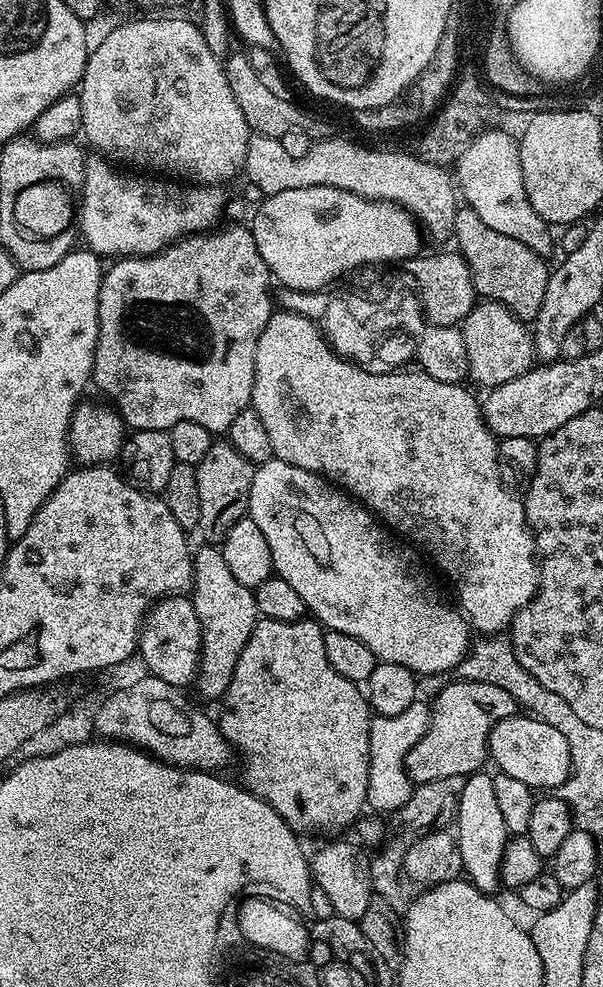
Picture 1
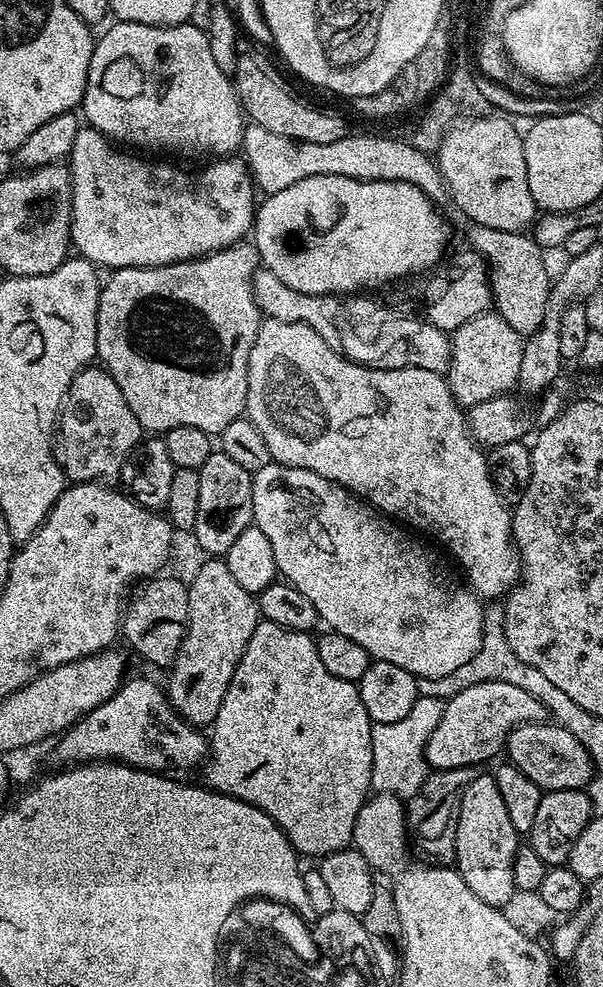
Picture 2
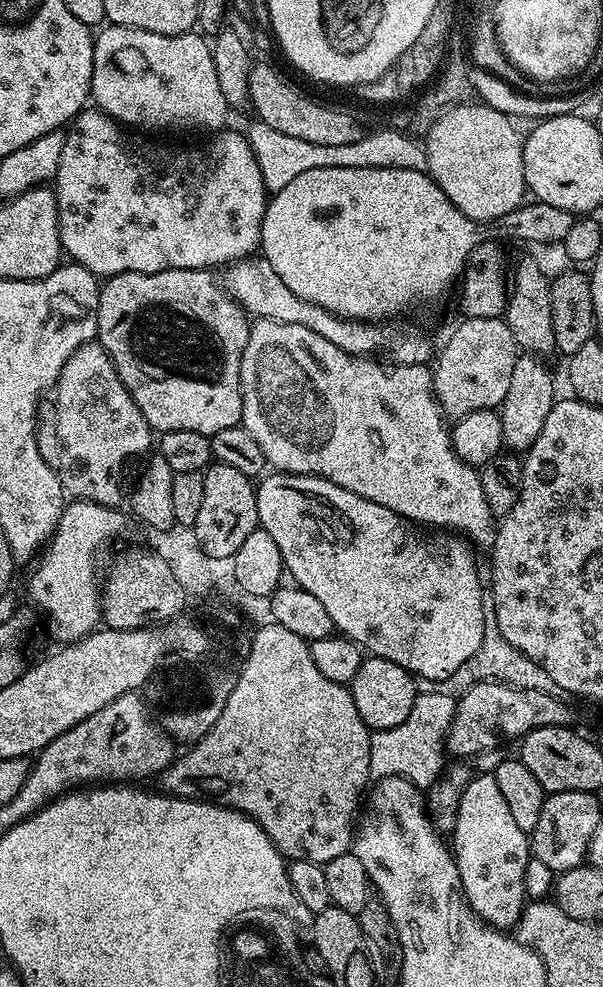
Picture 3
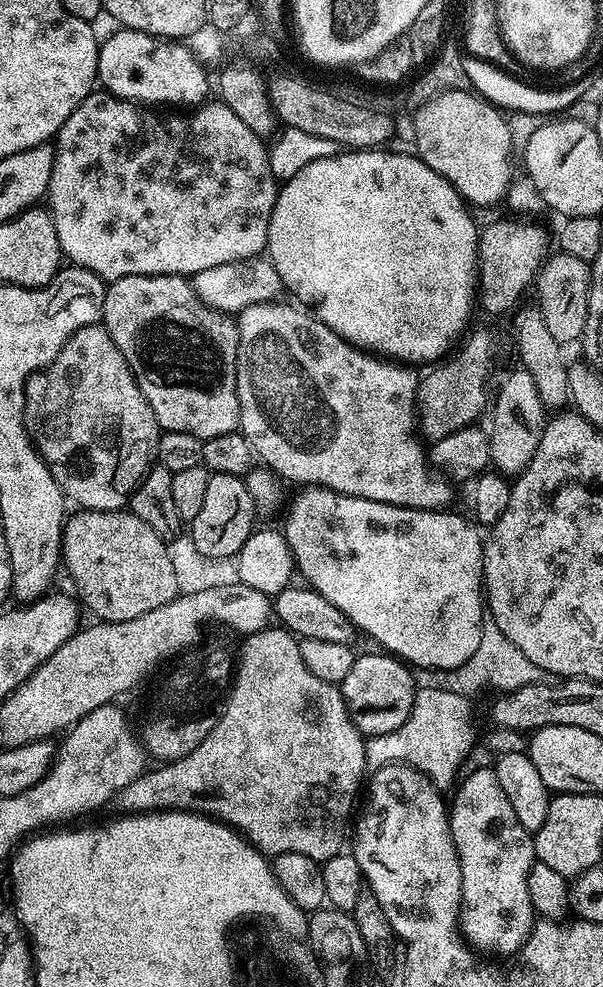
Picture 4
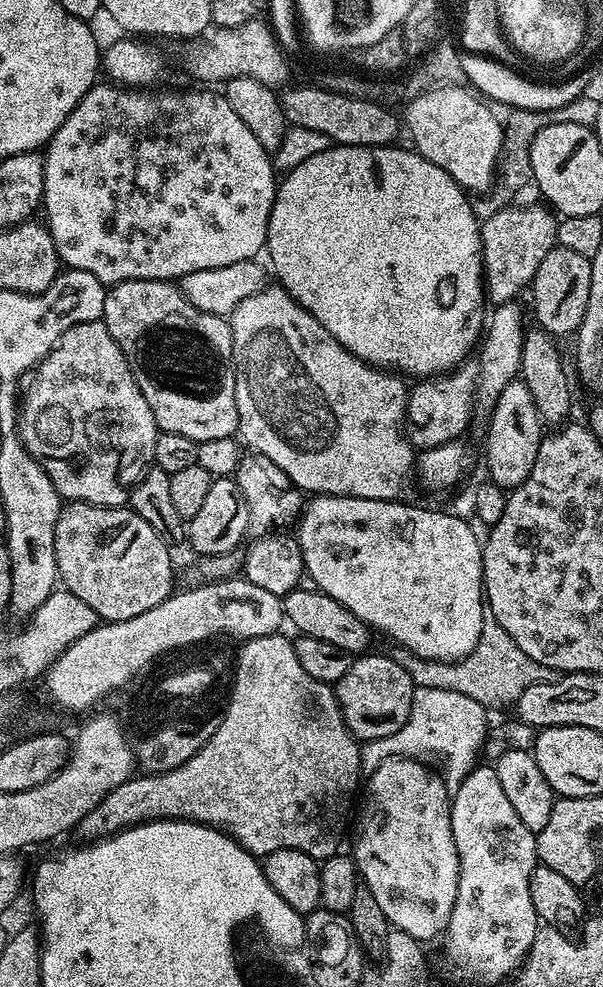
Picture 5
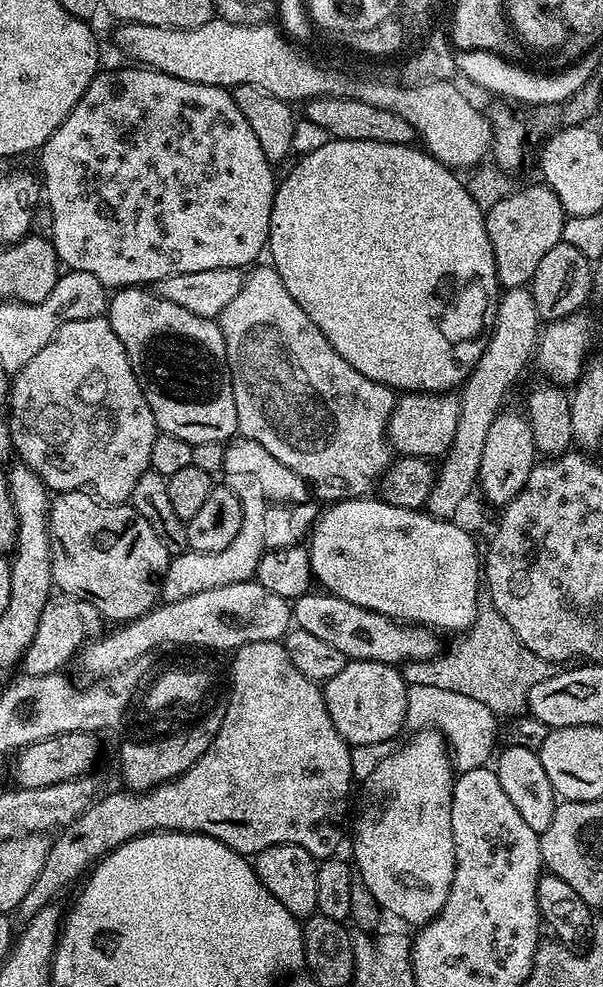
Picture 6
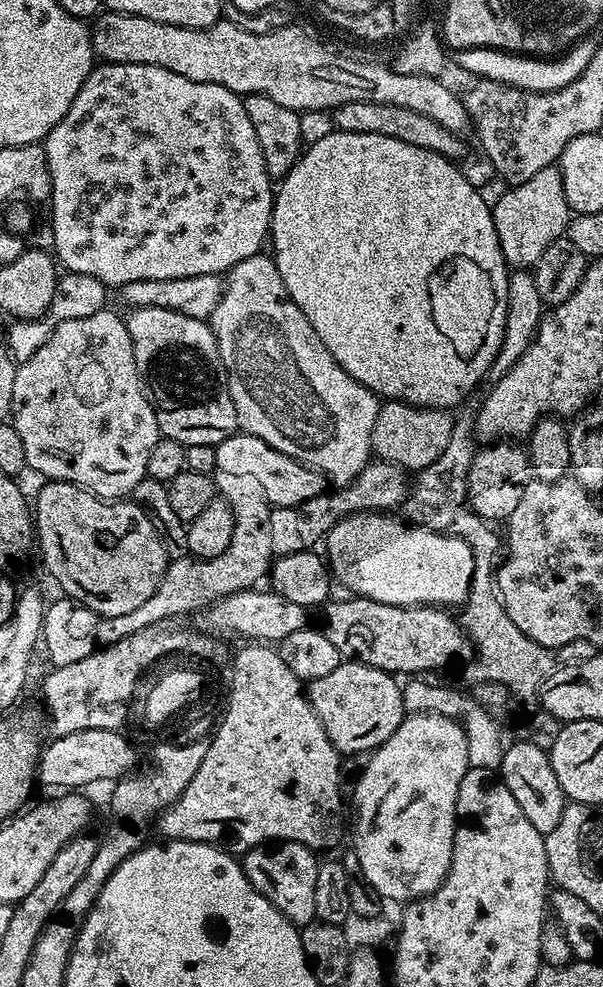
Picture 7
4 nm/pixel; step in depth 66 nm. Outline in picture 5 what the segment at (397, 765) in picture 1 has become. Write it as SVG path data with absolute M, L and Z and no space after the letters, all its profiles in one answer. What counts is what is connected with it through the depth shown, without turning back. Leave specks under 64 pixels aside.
M415 687L412 691L411 696L411 706L410 706L410 714L407 716L406 722L403 723L403 726L399 727L398 730L394 732L394 734L387 735L386 738L378 738L378 739L372 739L365 741L361 747L360 747L360 771L363 775L369 776L372 775L374 770L378 768L378 766L381 765L381 762L384 760L389 759L425 759L428 757L424 756L436 756L442 766L440 766L442 775L444 777L444 784L447 786L447 790L450 794L455 793L456 788L458 785L461 784L461 782L469 775L469 773L475 768L477 765L477 760L480 750L486 740L486 736L488 734L488 710L484 705L482 705L480 702L475 702L474 698L469 698L466 696L466 694L461 694L457 692L456 690L441 690L441 689L435 689L434 687Z

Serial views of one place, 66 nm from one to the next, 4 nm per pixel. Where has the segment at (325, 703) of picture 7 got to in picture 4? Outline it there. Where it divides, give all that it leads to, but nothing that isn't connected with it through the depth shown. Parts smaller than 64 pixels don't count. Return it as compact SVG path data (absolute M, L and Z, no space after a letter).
M376 652L369 656L357 655L354 666L350 666L350 674L346 674L338 686L344 695L350 718L356 723L358 731L368 738L388 734L402 726L410 716L418 689L417 677L409 665L394 656Z

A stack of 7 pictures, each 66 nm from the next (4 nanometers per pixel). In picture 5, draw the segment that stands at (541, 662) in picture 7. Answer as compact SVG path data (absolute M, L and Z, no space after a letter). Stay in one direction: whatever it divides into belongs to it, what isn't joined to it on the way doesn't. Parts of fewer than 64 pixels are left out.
M491 618L485 619L482 626L482 634L478 638L478 646L474 646L474 650L470 655L462 660L455 662L425 662L414 655L409 655L407 659L406 667L415 687L456 690L461 694L466 694L469 698L474 698L475 702L480 702L488 710L504 708L507 704L508 707L515 705L516 699L530 686L553 684L558 679L558 673L552 668L547 668L538 662L534 662L534 658L530 658L530 654L522 654L522 650L518 650L518 646L514 642L514 638L510 638L510 634L506 630L502 630L502 626L498 626L496 621Z

